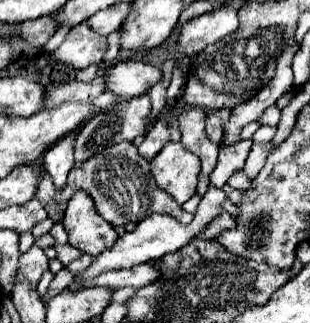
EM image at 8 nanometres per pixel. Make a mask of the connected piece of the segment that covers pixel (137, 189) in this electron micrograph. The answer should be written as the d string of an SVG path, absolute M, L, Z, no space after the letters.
M121 141L115 147L109 147L101 155L93 155L93 159L87 159L85 163L71 169L67 185L61 193L55 193L51 177L41 169L41 181L37 187L35 197L41 201L41 205L49 211L49 217L53 221L63 219L63 211L67 207L67 201L73 197L75 191L85 189L93 199L95 207L101 217L105 217L111 225L127 225L127 223L141 223L141 219L149 217L151 213L165 213L175 217L181 223L189 223L193 219L191 213L185 213L169 193L165 193L161 187L155 185L155 179L151 175L151 161L141 157L137 147L131 141Z

